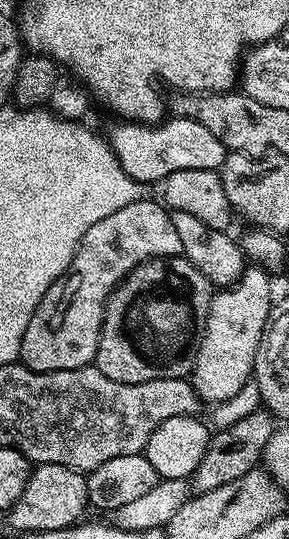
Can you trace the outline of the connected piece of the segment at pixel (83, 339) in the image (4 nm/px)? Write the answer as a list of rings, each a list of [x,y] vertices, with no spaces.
[[[153,199],[134,201],[134,205],[126,205],[126,209],[102,217],[98,225],[86,229],[86,237],[82,237],[70,265],[46,289],[46,297],[34,309],[34,317],[22,333],[19,362],[32,370],[48,371],[78,369],[95,360],[104,308],[120,282],[147,259],[167,259],[182,252],[182,241],[178,241],[168,208]]]

